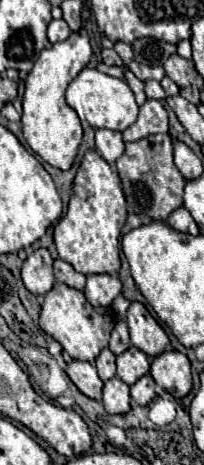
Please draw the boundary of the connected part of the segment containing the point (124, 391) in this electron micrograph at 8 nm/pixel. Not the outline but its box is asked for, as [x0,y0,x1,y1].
[103,378,131,414]

